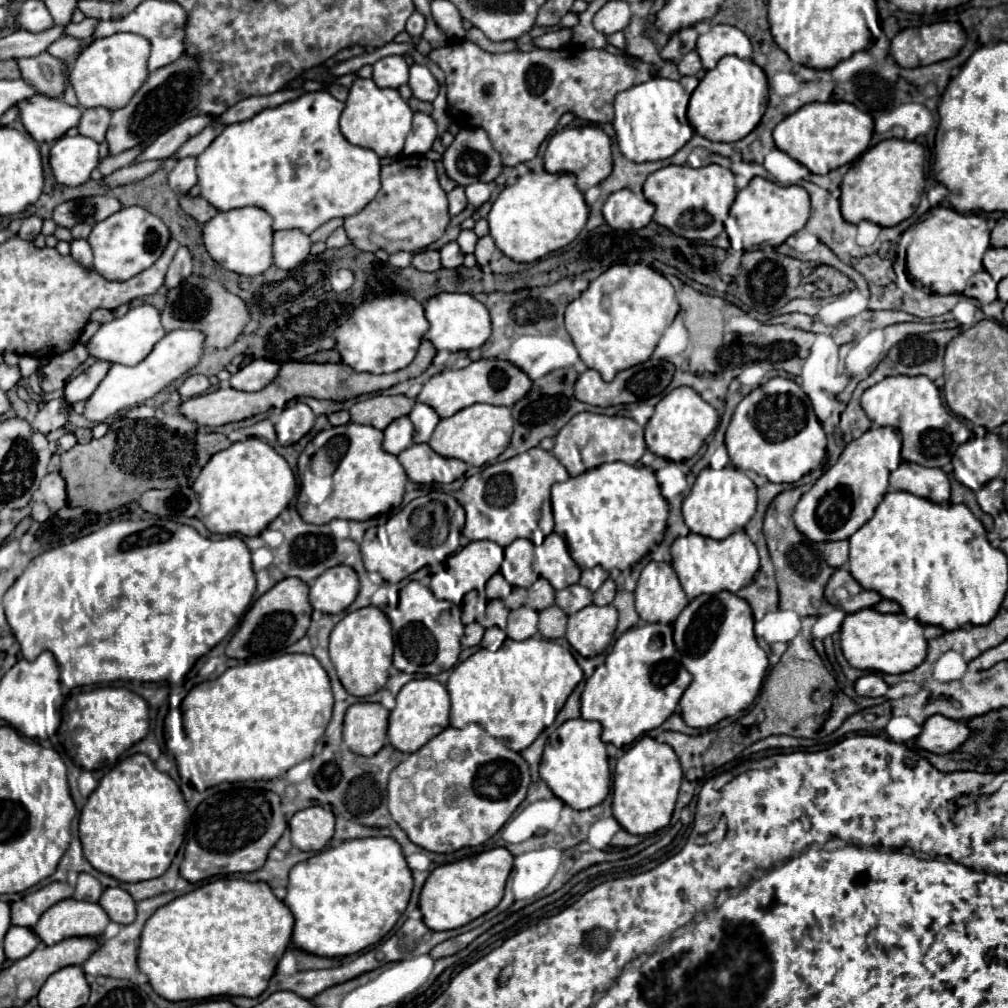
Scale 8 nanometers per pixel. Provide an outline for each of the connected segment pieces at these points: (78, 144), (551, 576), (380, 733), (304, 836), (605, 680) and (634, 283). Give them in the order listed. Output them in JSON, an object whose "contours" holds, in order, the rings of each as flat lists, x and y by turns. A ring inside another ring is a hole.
{"contours":[[[61,136,59,140,55,140,53,148,51,148,51,156,49,156,49,164,53,168,53,176,59,184,65,186,79,186,83,182,89,180,93,168,99,164,99,144,93,138,87,136]],[[551,532,541,546,535,548,535,560,533,570,551,582,555,590,563,590,567,586,573,586,581,578,581,568,573,562,569,556,565,540]],[[357,702,345,712,343,742,345,746,361,756,377,754,387,742,387,720,389,710,381,704]],[[322,806,299,810,289,820,291,844,305,852,319,852,333,838,335,816]],[[669,624,637,626,617,638,605,664,587,680,581,694,581,718,601,722,601,740,621,748,661,726,675,712,689,684,691,674,683,668,681,656,675,650,673,628]],[[615,264,567,306,565,326,587,364,611,382,619,370,627,370,651,358,661,334,679,312,671,282,645,264]]]}

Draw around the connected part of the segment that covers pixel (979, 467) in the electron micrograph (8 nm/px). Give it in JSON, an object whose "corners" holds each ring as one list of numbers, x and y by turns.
{"corners":[[987,432,983,438,973,436,957,448,953,456,953,476,957,482,977,492,999,476,1003,460,1003,444,997,434]]}

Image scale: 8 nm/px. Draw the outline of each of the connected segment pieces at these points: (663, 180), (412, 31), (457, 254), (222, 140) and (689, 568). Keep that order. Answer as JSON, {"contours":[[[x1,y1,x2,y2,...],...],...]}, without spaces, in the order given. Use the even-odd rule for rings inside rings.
{"contours":[[[687,164,669,165,655,174,651,174,645,184,643,184,643,194,645,198,657,208,653,214,653,220,665,228,669,228,675,236,687,238,687,240,713,240,723,232,723,222,727,220,729,208,735,200,737,188,735,188,735,178,729,168,723,168,719,164,709,164,703,168,691,168],[693,208,703,208,713,216,711,228,705,230,687,230,677,220,681,218,683,212,693,210]],[[413,12,409,16,409,20,407,20,407,32,409,32,409,36,419,38,423,34,423,30,425,30,425,18,419,12]],[[449,242,447,246,441,248,441,264,443,264,443,268,461,266,463,258,465,258,465,254,461,252,461,248,459,248,457,242]],[[305,92,299,98,275,108,261,110,255,118,225,126,211,146,197,156,201,196,217,210,257,206,271,214,273,230,299,228,311,234,333,218,347,218,359,212,379,192,381,162,373,150,351,144,339,130,339,116,345,104,325,92]],[[743,530,731,534,725,540,705,538,701,534,689,534,685,538,677,538,671,546,673,556,673,570,679,576,679,582,689,600,697,598,699,594,717,594,721,590,737,592,747,586,753,574,759,570,759,556,755,544,747,538]]]}

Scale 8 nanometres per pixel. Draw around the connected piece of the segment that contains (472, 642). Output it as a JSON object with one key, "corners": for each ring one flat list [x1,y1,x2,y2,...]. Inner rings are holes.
{"corners":[[477,622,467,624,465,626,465,636,461,638,461,644,463,646,477,646,483,638,483,632,485,632,485,628,481,624,477,624]]}

